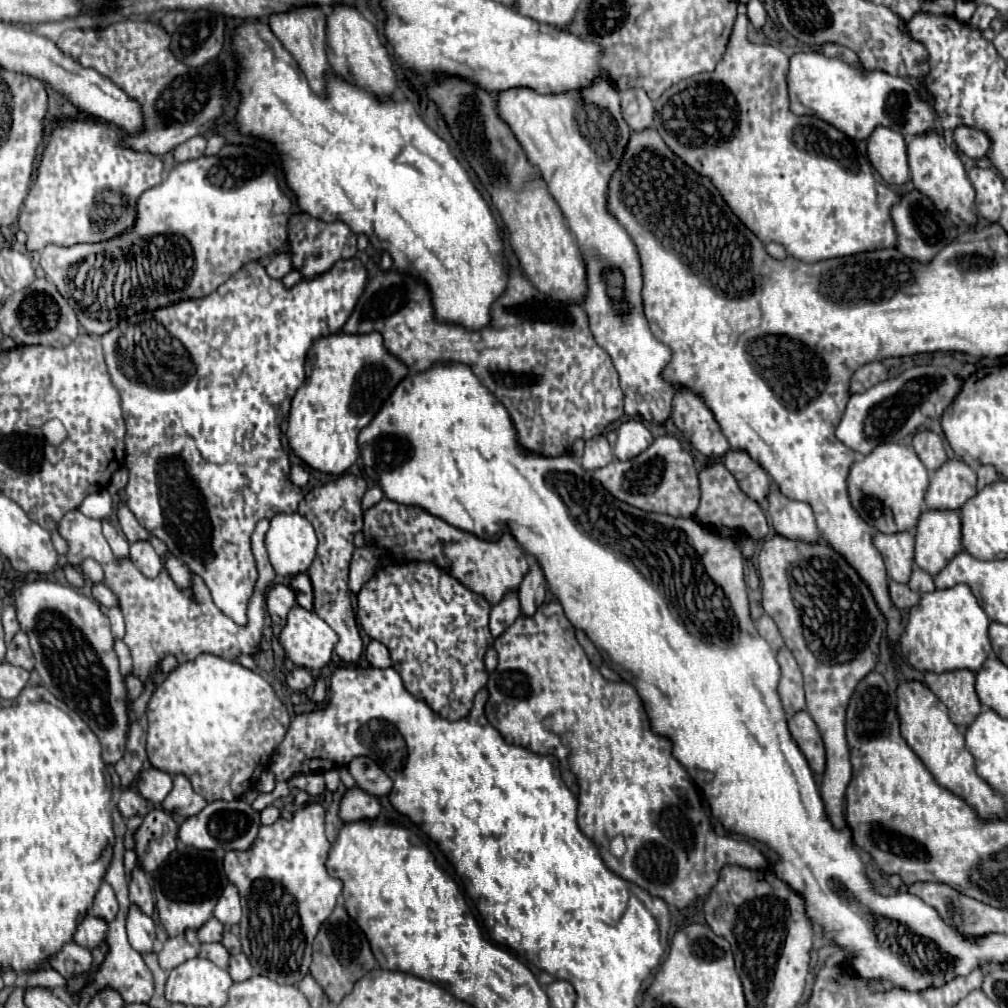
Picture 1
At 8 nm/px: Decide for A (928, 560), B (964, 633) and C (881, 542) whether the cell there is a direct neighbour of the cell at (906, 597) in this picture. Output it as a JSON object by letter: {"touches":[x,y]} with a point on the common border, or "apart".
{"A":"apart","B":{"touches":[914,605]},"C":{"touches":[896,581]}}

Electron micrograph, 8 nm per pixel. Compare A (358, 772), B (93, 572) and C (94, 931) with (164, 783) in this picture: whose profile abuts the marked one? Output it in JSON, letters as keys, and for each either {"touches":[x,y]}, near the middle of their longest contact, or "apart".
{"A":"apart","B":"apart","C":"apart"}

